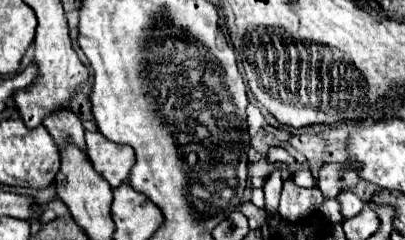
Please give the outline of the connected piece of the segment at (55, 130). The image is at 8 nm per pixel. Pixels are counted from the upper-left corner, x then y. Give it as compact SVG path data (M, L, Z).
M60 110L60 114L48 114L48 118L42 124L48 128L48 132L52 134L58 148L62 148L62 144L66 140L70 140L80 150L86 150L82 122L80 122L78 114L74 114L72 110Z

